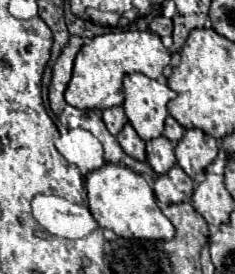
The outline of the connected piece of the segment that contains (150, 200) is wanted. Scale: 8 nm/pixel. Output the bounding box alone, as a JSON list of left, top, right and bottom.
[86,164,174,242]

